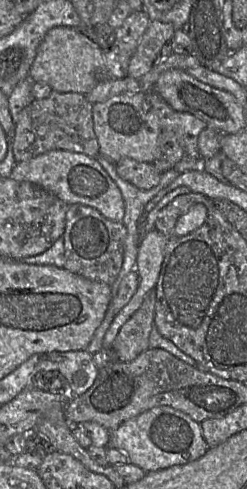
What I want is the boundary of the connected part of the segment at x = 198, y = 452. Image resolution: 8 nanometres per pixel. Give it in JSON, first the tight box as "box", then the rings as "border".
{"box":[110,407,209,473],"border":[[[155,407],[122,423],[110,432],[110,445],[124,452],[129,463],[146,473],[175,465],[184,465],[201,458],[209,449],[200,424],[185,413],[171,407]]]}

